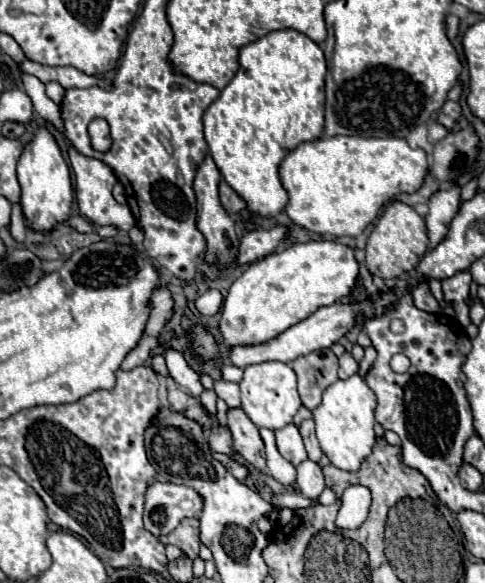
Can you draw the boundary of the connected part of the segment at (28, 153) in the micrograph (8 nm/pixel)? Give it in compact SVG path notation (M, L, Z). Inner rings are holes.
M41 127L31 143L25 145L19 161L17 161L17 179L21 185L21 209L25 217L25 225L31 231L47 233L57 225L69 219L71 201L73 201L73 185L69 167L53 139L53 135Z

